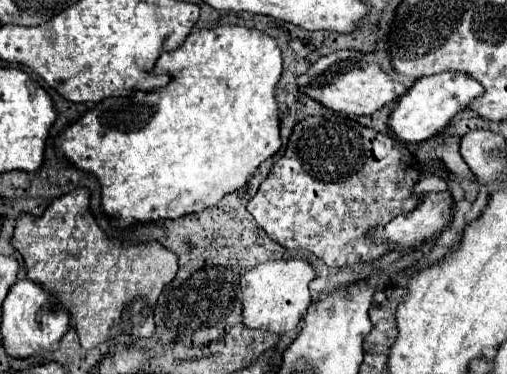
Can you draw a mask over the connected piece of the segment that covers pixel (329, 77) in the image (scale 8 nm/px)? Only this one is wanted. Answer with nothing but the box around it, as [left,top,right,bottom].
[298,51,406,115]

